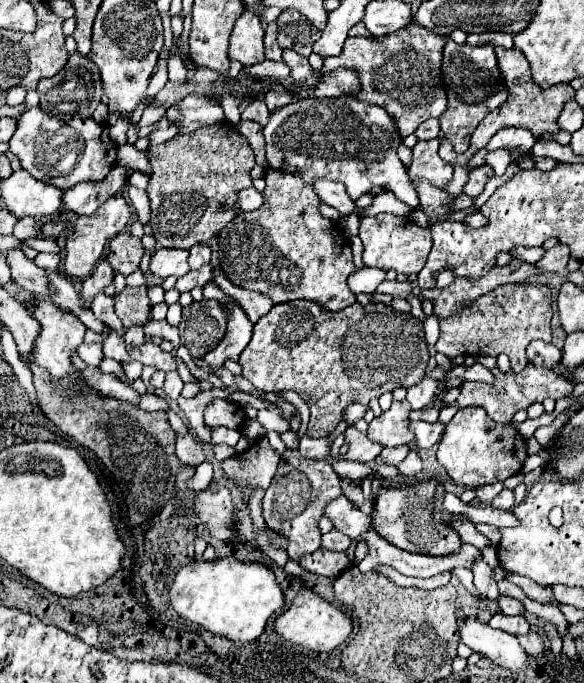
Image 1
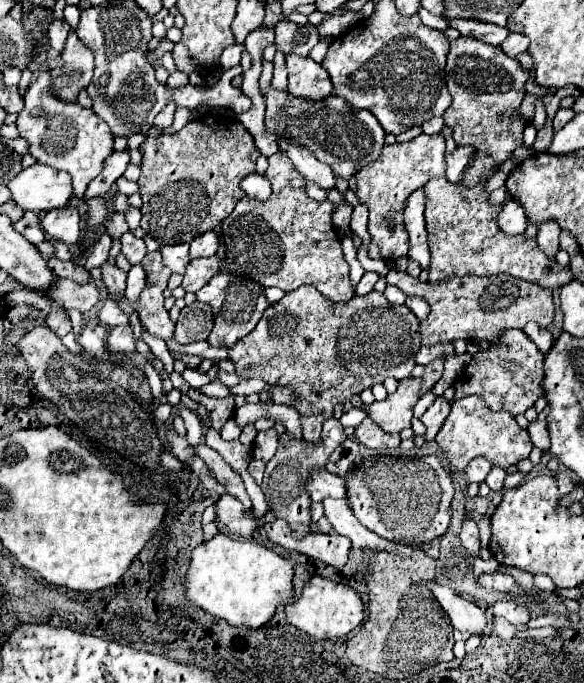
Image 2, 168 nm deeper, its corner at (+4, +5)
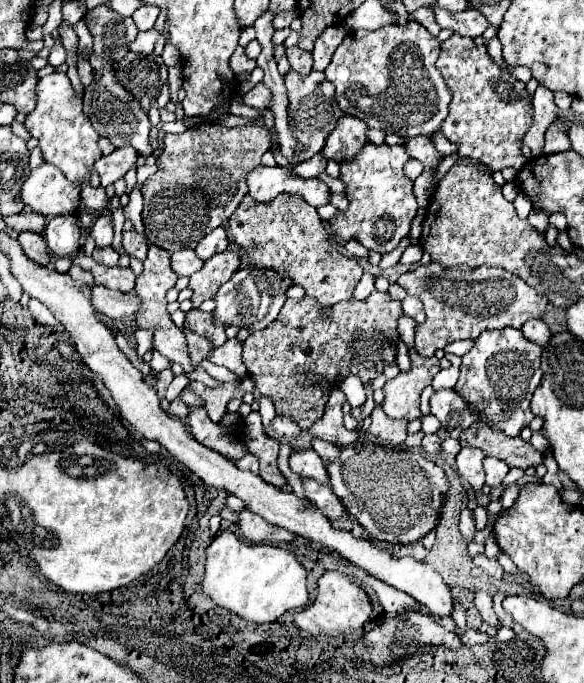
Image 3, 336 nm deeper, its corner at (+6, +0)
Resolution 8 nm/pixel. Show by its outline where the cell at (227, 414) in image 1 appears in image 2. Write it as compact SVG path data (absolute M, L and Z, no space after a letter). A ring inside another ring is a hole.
M191 391L191 399L205 405L209 417L211 417L211 427L215 431L221 431L223 425L233 417L235 413L235 399L233 395L231 397L225 397L225 399L215 399L215 397L207 397L199 391Z

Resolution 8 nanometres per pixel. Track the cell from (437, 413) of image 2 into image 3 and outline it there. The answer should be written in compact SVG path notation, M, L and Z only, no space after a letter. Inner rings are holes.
M451 388L433 392L429 404L431 404L433 416L437 416L441 422L441 428L437 434L443 440L451 436L459 438L461 432L469 428L469 424L473 424L473 408Z

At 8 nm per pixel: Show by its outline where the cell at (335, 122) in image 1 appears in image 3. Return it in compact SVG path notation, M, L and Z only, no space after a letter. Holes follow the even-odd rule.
M343 116L337 122L335 132L325 142L321 154L325 156L325 160L331 160L331 158L335 162L351 160L367 140L365 130L367 130L367 124L363 120L357 120L353 116Z

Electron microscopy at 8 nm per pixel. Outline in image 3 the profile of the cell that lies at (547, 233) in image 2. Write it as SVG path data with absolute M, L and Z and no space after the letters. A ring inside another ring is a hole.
M533 208L533 210L529 212L529 218L527 218L527 220L531 222L533 228L539 228L539 232L545 232L545 230L547 230L547 224L549 224L549 214L543 212L543 210Z

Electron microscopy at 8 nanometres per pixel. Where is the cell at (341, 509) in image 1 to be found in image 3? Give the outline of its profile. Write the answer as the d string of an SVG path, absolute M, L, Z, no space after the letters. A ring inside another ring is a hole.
M295 450L289 458L289 466L295 474L303 476L303 478L313 478L317 482L327 482L327 470L323 460L317 456L315 450Z

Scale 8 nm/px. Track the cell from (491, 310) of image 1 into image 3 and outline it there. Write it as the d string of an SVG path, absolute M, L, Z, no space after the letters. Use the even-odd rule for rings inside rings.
M431 262L429 266L419 266L417 270L403 274L397 284L417 296L425 306L427 320L415 330L415 350L421 352L421 356L433 356L435 350L445 348L459 338L475 340L483 330L507 326L521 328L527 320L541 318L547 310L545 296L539 296L519 276L493 266L469 268L463 264L445 268Z

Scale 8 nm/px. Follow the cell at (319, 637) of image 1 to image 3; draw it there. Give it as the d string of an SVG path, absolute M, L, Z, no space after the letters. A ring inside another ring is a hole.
M325 572L319 578L317 584L319 584L319 588L317 588L315 602L295 614L295 624L301 630L305 630L313 636L331 634L331 632L351 634L353 630L361 628L369 620L369 616L373 612L371 600L365 594L365 590L359 584L355 584L347 574L343 574L343 572Z

